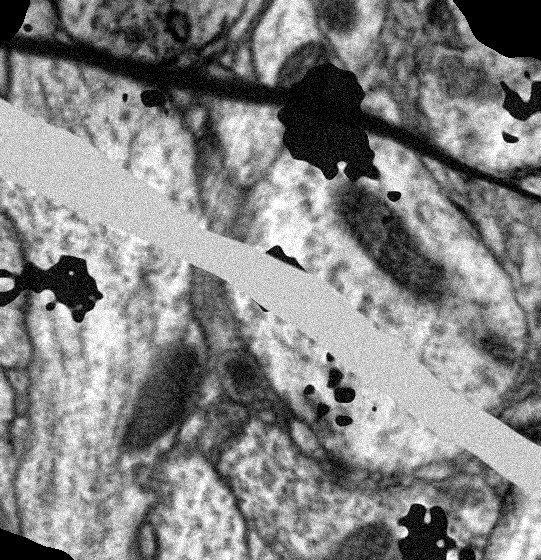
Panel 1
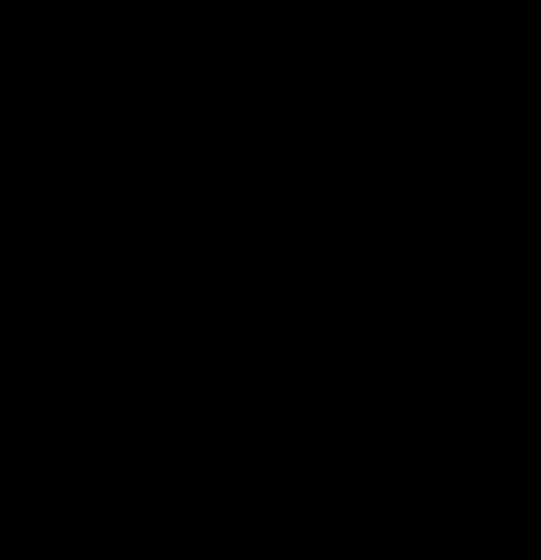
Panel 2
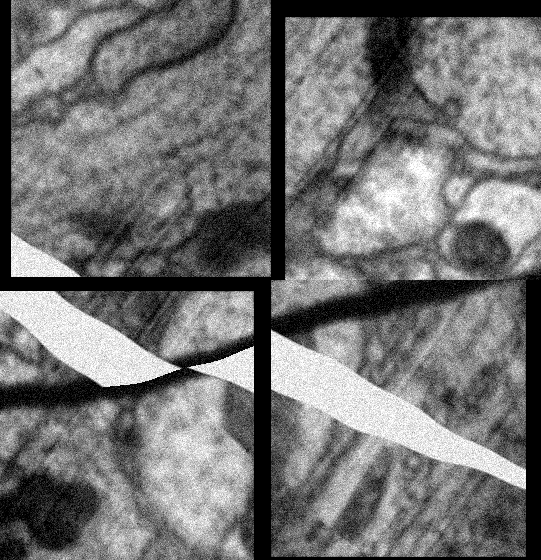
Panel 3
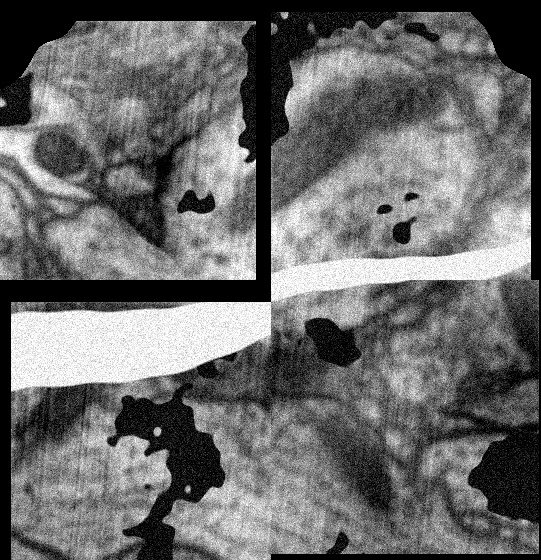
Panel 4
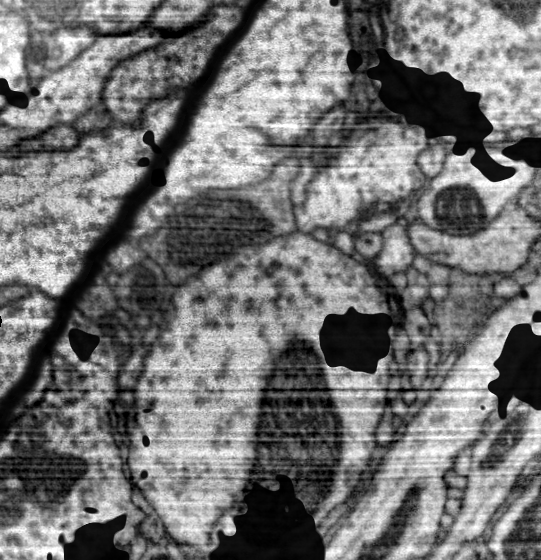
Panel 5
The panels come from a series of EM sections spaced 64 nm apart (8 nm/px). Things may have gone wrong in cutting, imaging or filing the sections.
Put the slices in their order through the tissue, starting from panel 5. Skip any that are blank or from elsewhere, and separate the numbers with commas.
5, 3, 4, 1

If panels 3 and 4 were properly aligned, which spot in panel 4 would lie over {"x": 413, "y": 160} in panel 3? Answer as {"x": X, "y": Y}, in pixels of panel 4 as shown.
{"x": 77, "y": 256}

